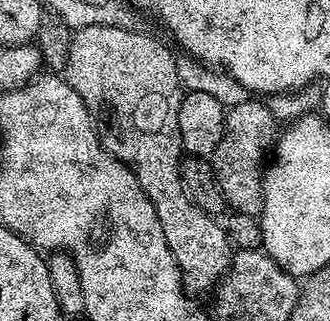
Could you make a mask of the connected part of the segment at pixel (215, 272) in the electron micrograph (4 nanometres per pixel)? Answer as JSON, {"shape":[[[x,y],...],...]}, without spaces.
{"shape":[[[105,22],[98,24],[86,24],[82,29],[75,31],[71,38],[71,48],[68,50],[68,58],[66,69],[64,71],[64,79],[66,83],[72,86],[72,90],[76,90],[76,94],[80,94],[80,98],[84,102],[84,106],[89,110],[91,116],[101,127],[98,128],[98,137],[102,139],[102,147],[106,151],[118,159],[119,162],[126,165],[134,177],[140,182],[140,186],[144,190],[144,194],[152,202],[152,206],[156,210],[156,218],[160,218],[160,226],[164,230],[164,238],[168,242],[168,250],[172,250],[172,258],[176,258],[176,266],[182,275],[182,288],[186,291],[187,297],[194,296],[209,297],[211,293],[218,287],[219,280],[230,270],[230,262],[232,259],[232,245],[227,236],[225,227],[221,223],[214,224],[215,217],[209,212],[205,212],[196,201],[188,195],[182,183],[182,165],[184,163],[184,149],[182,147],[182,135],[180,134],[180,126],[178,125],[178,115],[180,114],[180,102],[184,95],[184,87],[178,73],[179,57],[174,57],[170,53],[171,45],[169,43],[161,44],[154,36],[149,36],[146,32],[138,32],[133,27],[120,29],[116,26],[108,26]]]}

